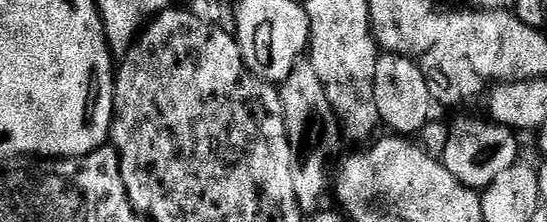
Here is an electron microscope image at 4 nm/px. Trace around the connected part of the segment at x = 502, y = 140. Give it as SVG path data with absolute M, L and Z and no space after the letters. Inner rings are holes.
M462 118L449 127L448 137L441 147L440 161L446 170L462 185L475 192L485 191L508 168L519 161L518 142L507 127L497 124L485 126L478 118Z

